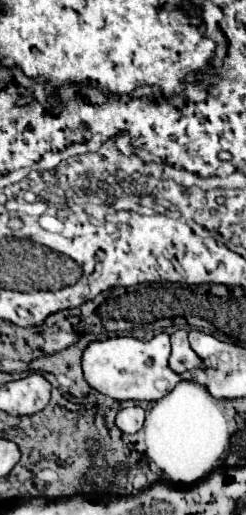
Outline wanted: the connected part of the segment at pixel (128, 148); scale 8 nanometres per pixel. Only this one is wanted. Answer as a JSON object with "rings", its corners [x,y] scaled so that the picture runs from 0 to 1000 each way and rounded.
{"rings":[[[512,254],[484,258],[467,266],[467,282],[484,295],[508,303],[528,303],[557,287],[533,278],[533,268]]]}

